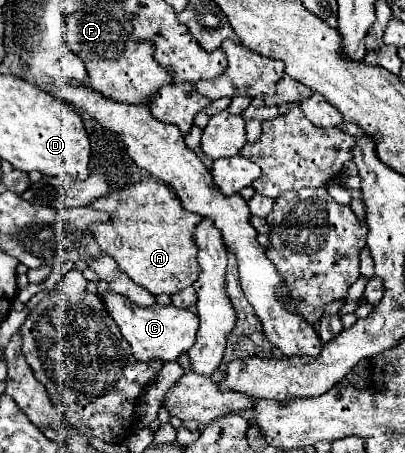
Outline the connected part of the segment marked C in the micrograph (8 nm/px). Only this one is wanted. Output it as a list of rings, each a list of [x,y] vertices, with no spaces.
[[[112,290],[102,294],[102,304],[106,304],[106,310],[110,312],[112,320],[118,324],[122,336],[132,346],[132,354],[142,360],[162,360],[172,362],[182,352],[190,350],[190,346],[196,342],[196,330],[198,330],[198,316],[190,310],[176,308],[176,306],[154,306],[154,308],[140,308],[132,304],[126,296],[120,296]]]

